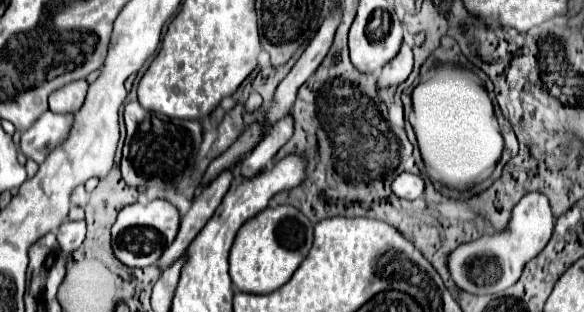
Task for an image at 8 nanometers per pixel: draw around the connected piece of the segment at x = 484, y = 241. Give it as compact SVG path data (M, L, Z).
M528 192L512 212L508 230L496 232L492 236L482 236L470 244L460 244L448 258L448 268L452 280L460 290L470 294L492 294L510 288L522 274L524 262L532 260L552 236L554 216L550 202L542 192Z

